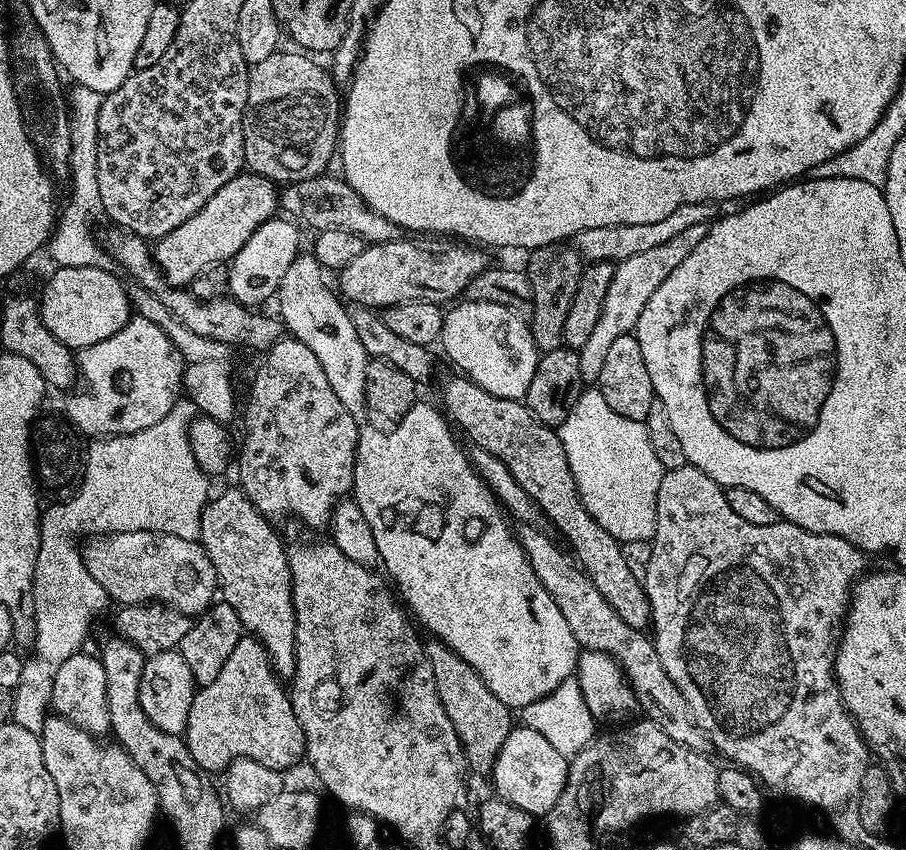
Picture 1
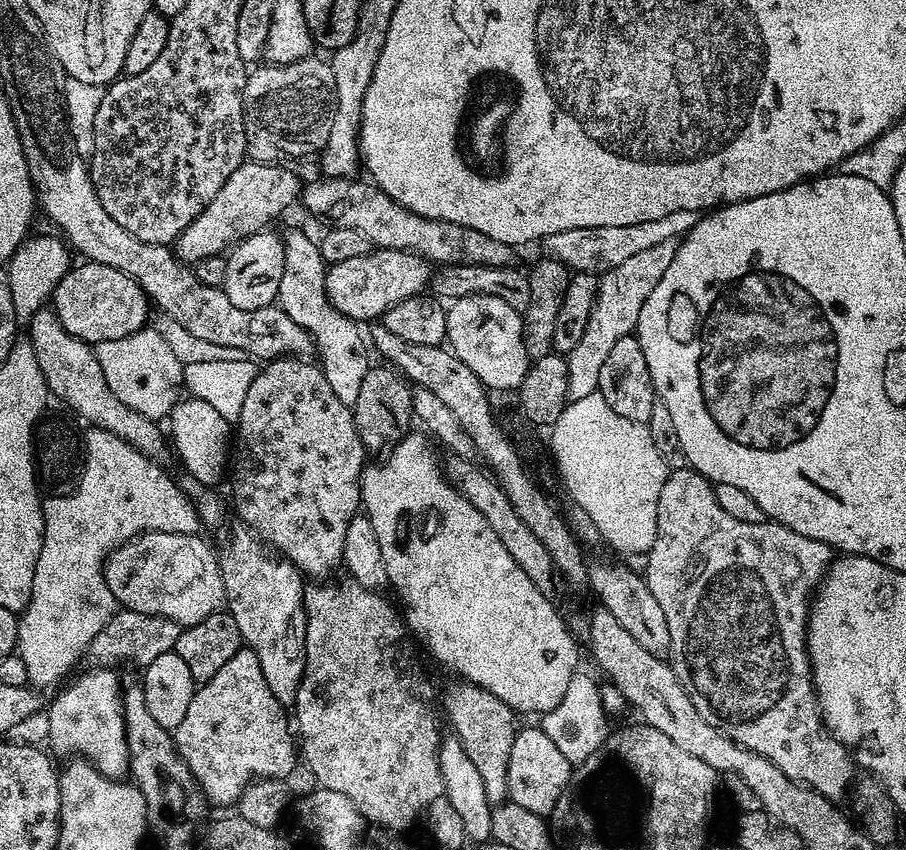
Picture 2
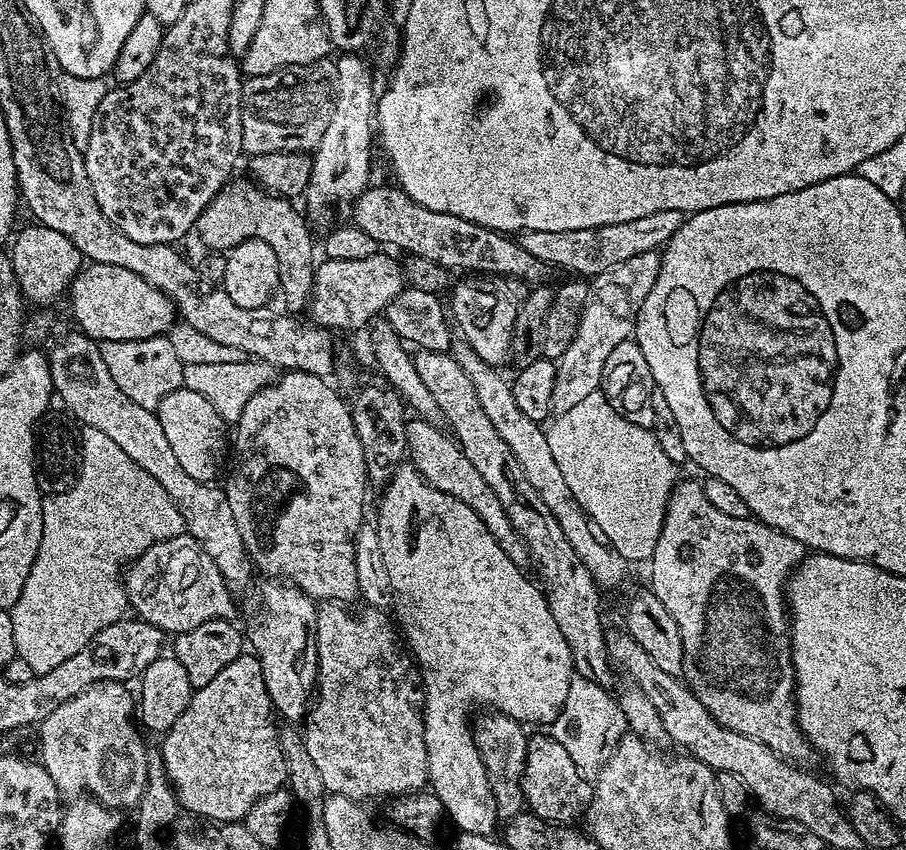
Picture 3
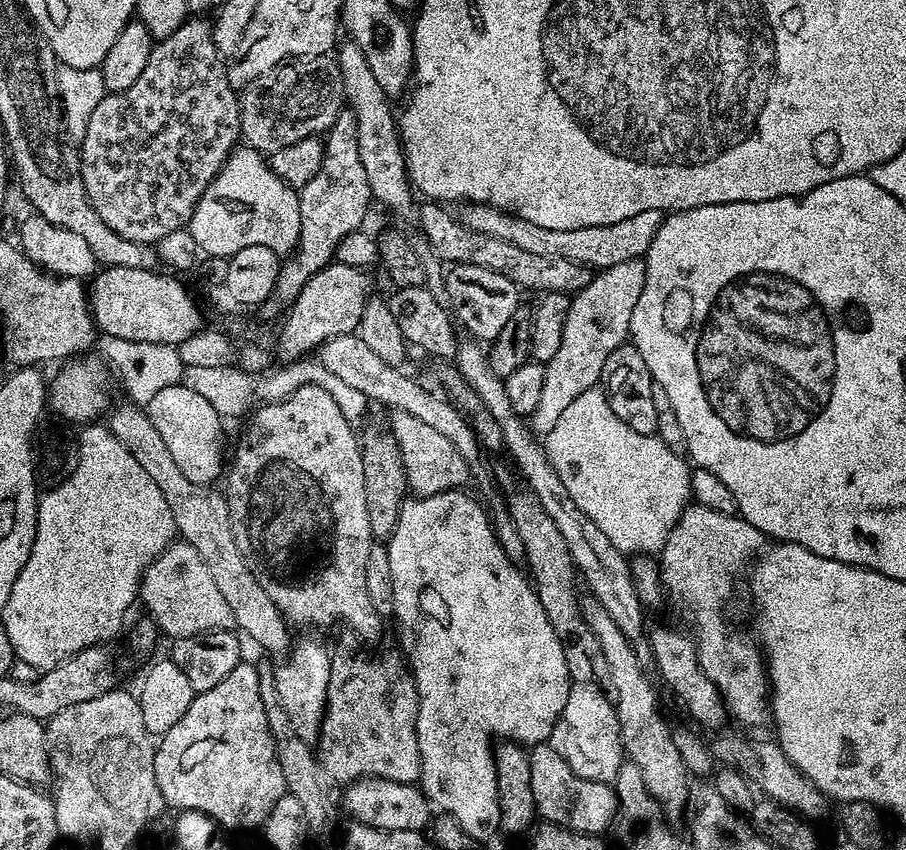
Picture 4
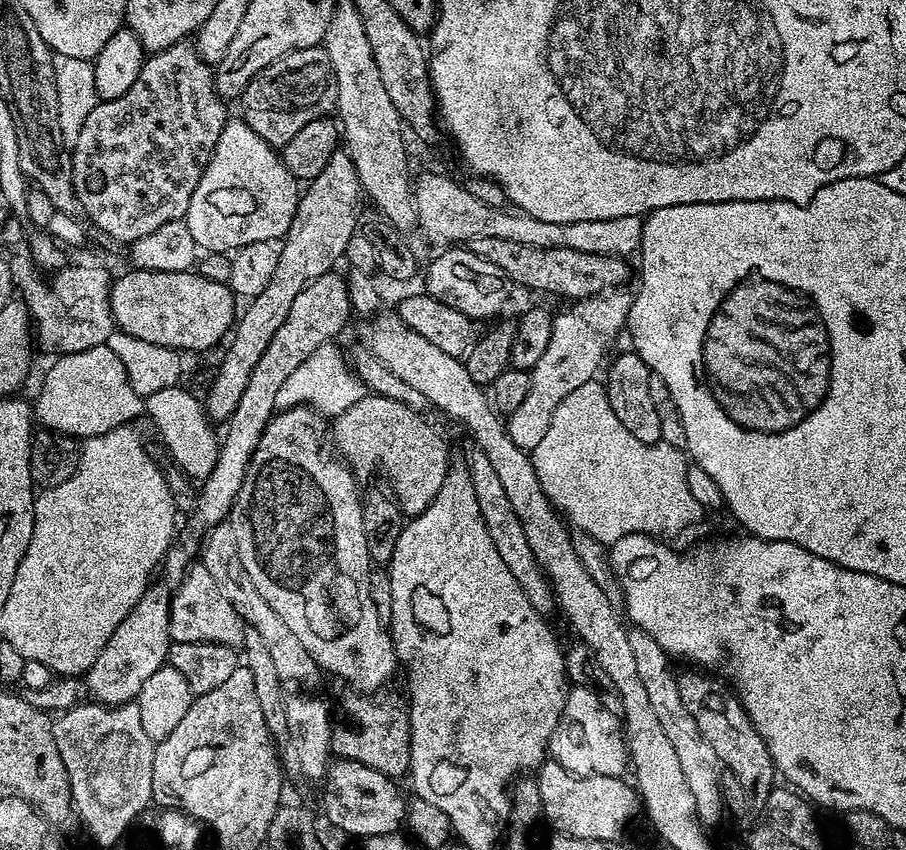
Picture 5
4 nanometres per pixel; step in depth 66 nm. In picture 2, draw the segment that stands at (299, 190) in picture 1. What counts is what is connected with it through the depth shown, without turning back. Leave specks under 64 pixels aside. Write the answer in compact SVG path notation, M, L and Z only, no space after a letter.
M360 178L319 179L313 184L303 185L302 205L310 215L325 220L325 225L358 230L376 248L412 252L436 266L477 264L509 267L509 245L489 238L478 230L470 230L470 226L458 226L456 222L442 222L414 214L409 208L394 202L394 198L387 196L375 184L363 184Z

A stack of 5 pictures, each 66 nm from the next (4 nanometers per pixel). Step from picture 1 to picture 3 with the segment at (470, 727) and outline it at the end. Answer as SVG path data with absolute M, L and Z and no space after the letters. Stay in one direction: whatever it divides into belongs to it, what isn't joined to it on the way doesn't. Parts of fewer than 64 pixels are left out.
M495 710L480 715L475 717L472 724L474 742L485 767L488 787L495 802L497 821L505 824L512 821L526 806L521 780L525 772L529 737L524 736L525 727L519 721L513 719L512 716Z

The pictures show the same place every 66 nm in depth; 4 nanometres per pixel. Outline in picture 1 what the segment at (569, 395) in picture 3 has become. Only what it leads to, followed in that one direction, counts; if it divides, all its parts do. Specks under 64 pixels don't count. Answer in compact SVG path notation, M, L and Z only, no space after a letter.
M708 224L690 226L682 230L682 234L674 234L674 238L662 242L662 246L653 246L651 250L634 254L634 258L626 258L621 264L616 265L614 278L610 278L610 286L606 290L606 300L602 302L602 314L598 314L598 322L595 323L594 331L590 334L586 346L578 350L581 381L599 381L602 366L606 363L606 354L614 338L635 333L638 318L642 310L646 310L646 302L650 302L650 294L654 294L654 290L658 290L662 282L666 282L670 270L674 270L674 266L678 266L678 262L682 262L682 258L686 258L690 250L698 246L698 242L702 242L708 230Z

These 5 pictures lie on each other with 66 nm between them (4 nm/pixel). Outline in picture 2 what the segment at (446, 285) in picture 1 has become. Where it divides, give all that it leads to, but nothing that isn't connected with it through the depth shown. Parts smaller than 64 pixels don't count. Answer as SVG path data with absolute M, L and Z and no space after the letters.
M376 248L361 257L331 265L324 274L324 293L344 316L357 322L372 322L383 317L390 306L411 296L421 295L429 287L433 275L429 261L421 256L402 250Z

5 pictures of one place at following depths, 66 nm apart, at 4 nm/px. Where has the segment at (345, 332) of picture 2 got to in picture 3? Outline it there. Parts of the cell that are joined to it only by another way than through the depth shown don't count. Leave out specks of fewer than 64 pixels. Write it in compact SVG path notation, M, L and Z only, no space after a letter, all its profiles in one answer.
M233 179L224 185L206 210L196 219L194 228L200 231L200 240L205 249L224 254L241 244L244 240L261 240L278 254L280 271L279 291L285 292L284 300L287 311L300 314L307 309L312 294L312 283L316 278L316 264L312 260L312 232L304 221L305 213L295 208L291 199L265 192L251 179Z

